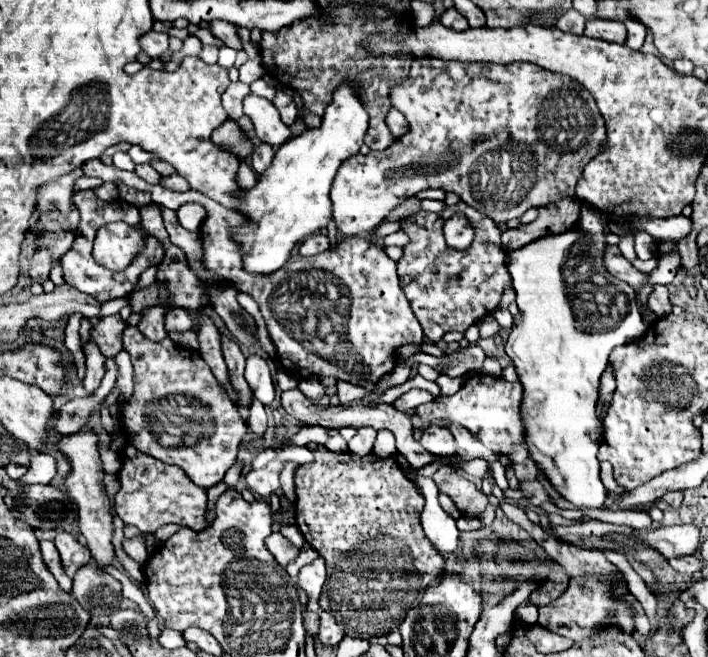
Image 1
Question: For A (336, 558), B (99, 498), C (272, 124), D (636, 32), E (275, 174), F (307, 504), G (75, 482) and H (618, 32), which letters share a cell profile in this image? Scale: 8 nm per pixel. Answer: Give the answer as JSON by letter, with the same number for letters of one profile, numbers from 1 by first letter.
{"A":1,"B":2,"C":3,"D":4,"E":5,"F":1,"G":2,"H":6}

